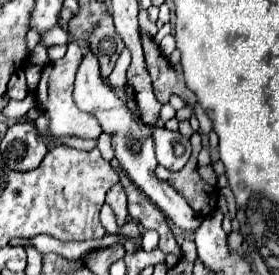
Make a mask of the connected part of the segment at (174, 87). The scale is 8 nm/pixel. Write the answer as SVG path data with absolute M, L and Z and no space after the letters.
M155 44L155 48L153 46L145 46L145 58L147 58L149 66L155 64L153 90L155 90L155 96L159 98L161 104L167 104L169 96L173 96L173 94L181 96L187 104L195 104L193 92L185 86L183 74L181 72L175 74L175 70L171 68L169 60L161 54L161 48L157 44Z

